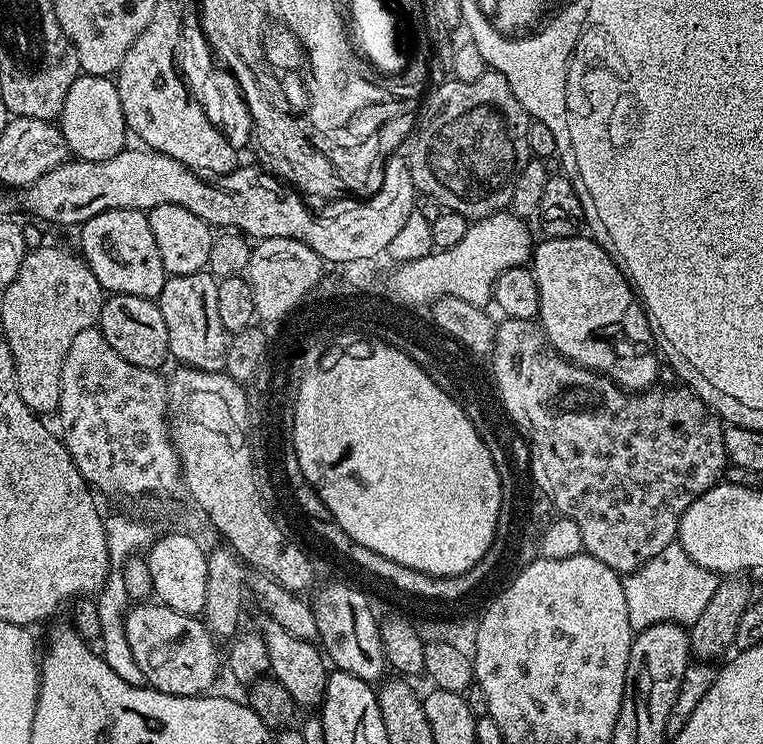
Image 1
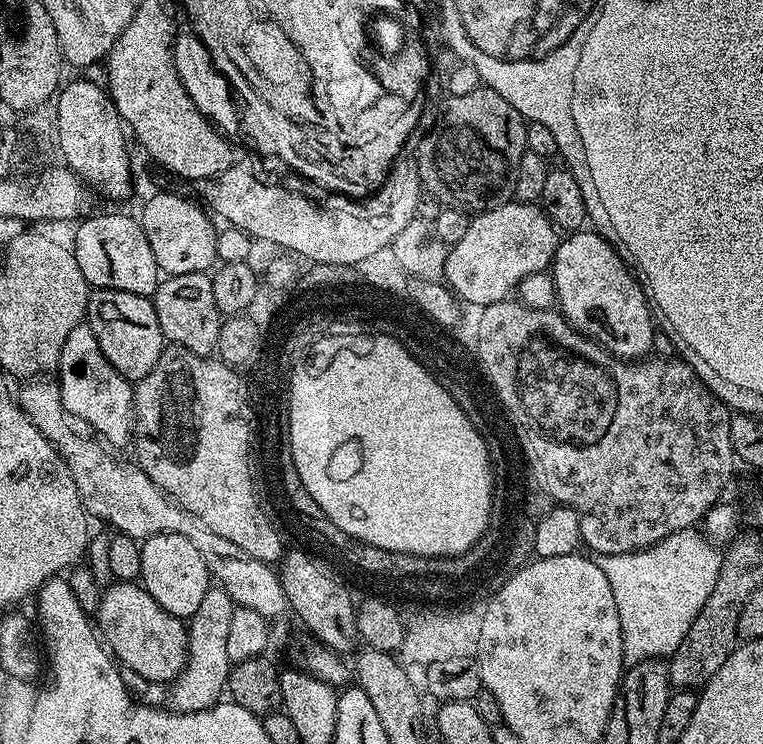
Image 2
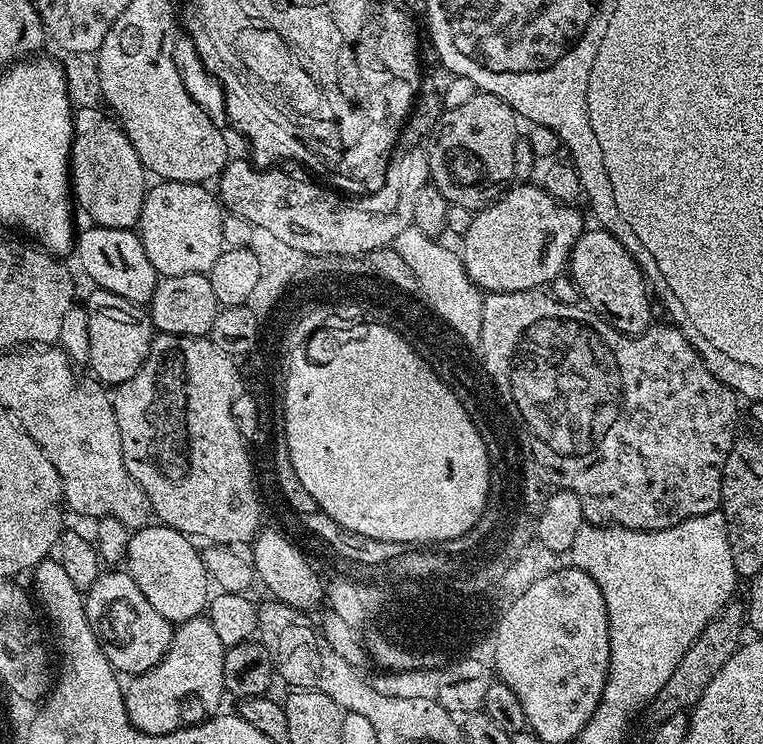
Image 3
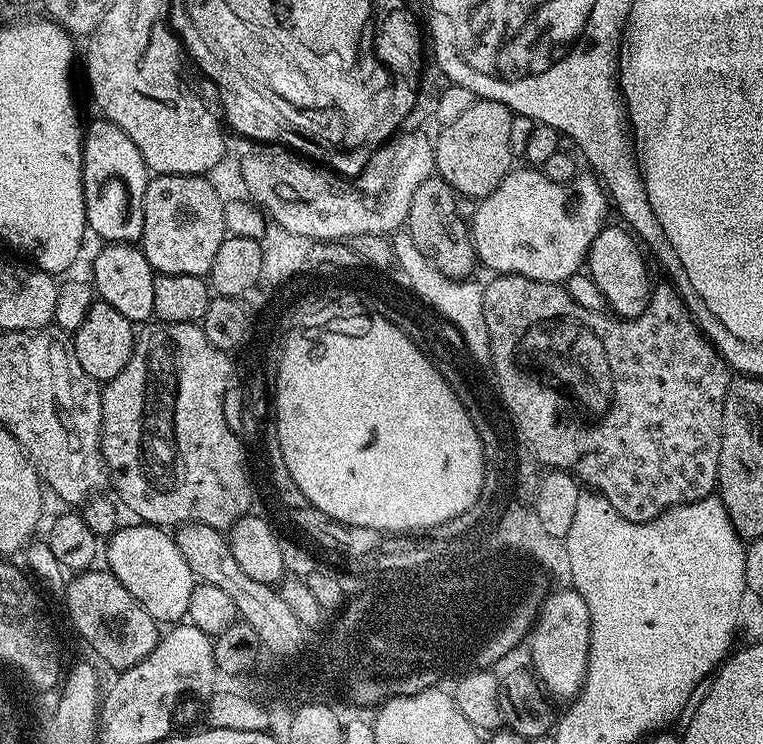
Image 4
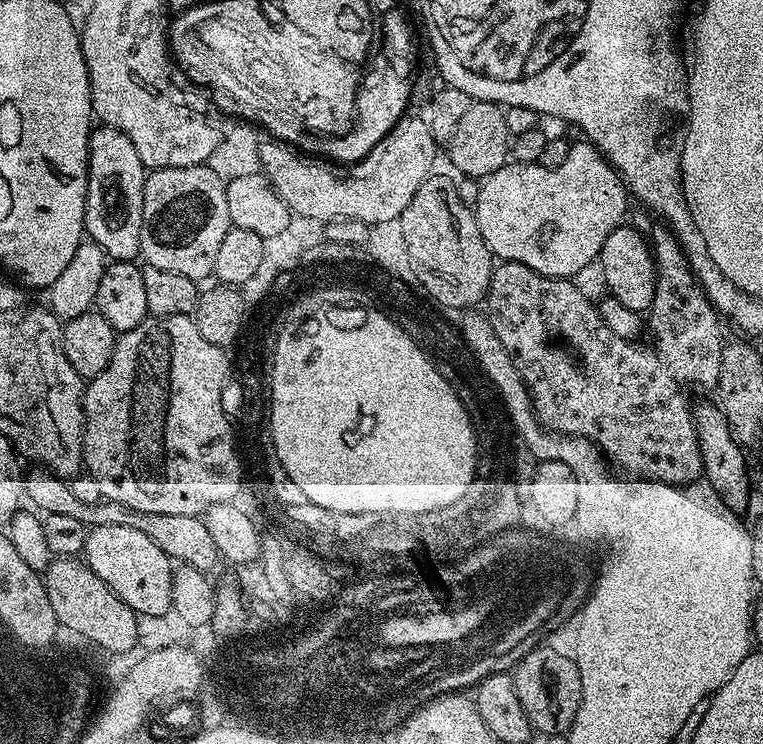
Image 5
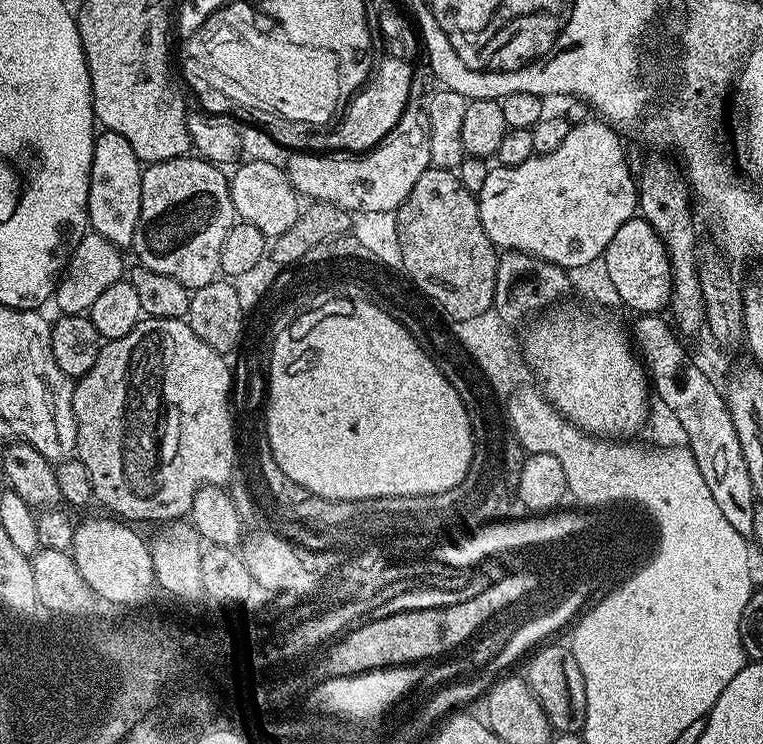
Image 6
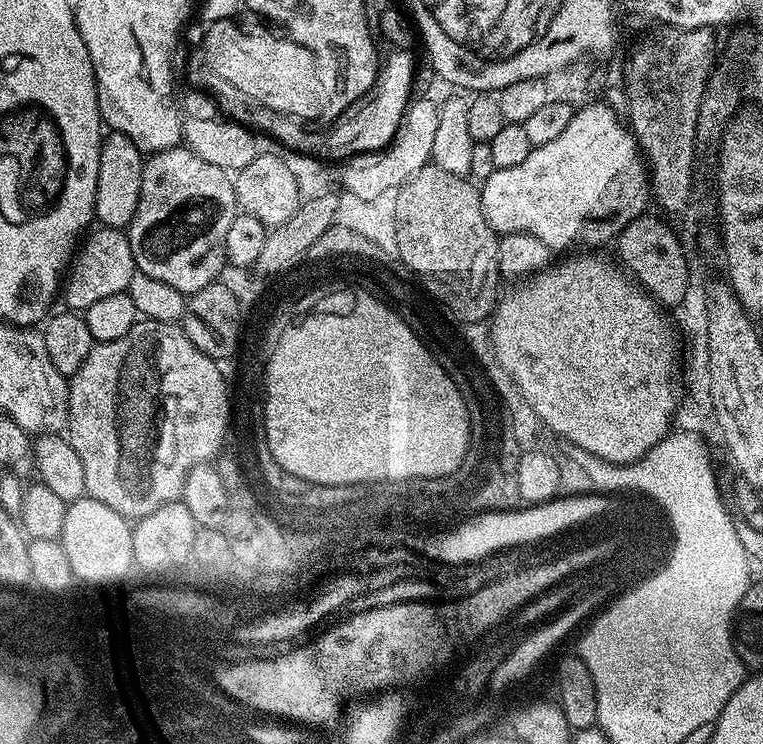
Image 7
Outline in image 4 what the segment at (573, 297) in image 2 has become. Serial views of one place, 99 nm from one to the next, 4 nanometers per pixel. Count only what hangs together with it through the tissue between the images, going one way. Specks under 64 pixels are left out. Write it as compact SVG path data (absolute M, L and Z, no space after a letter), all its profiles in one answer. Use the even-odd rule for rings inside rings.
M605 226L598 234L598 238L594 238L594 242L588 251L586 271L598 286L598 290L602 290L608 308L617 317L633 320L635 316L644 313L648 305L650 295L648 268L644 265L645 253L642 251L637 237L627 227L619 227Z

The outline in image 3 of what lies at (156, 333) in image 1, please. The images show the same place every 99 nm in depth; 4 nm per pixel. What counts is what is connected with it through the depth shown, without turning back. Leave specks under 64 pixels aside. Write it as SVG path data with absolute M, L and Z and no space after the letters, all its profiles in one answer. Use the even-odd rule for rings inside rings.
M93 287L91 291L86 301L90 318L90 354L86 364L92 367L97 376L93 377L101 385L115 386L134 378L148 357L154 335L152 318L141 305L118 298L118 294L110 294L110 290Z

